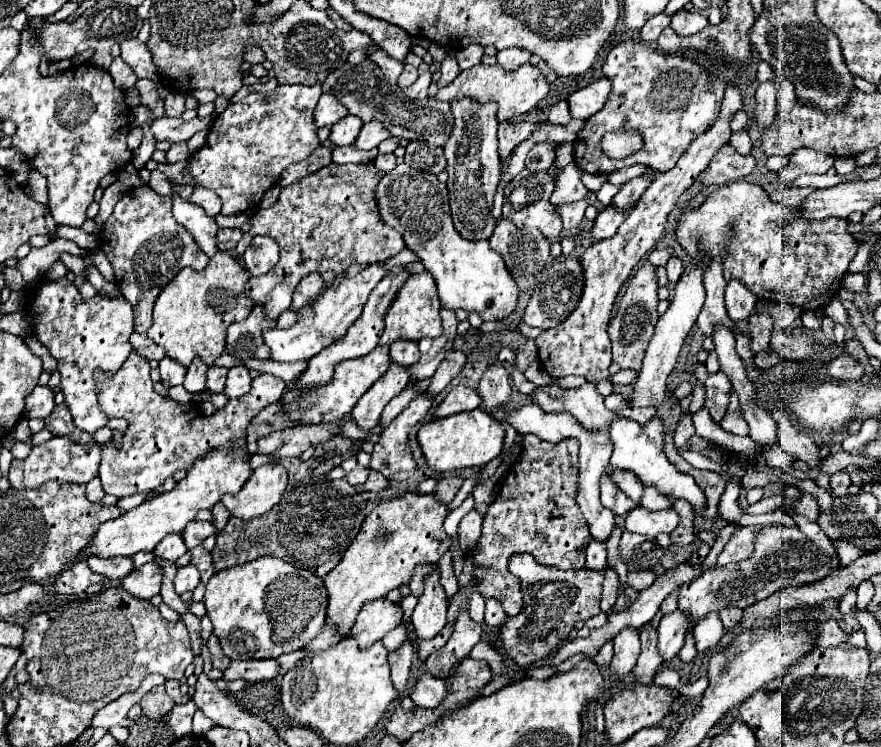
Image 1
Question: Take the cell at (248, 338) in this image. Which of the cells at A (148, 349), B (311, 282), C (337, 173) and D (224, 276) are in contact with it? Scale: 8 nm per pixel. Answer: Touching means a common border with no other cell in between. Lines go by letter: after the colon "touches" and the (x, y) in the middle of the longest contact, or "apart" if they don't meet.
A: apart
B: apart
C: touches (263, 313)
D: touches (232, 324)

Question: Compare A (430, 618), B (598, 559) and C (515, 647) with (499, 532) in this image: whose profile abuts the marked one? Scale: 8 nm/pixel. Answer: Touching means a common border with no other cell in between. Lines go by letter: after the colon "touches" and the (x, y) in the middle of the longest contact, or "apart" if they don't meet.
A: touches (443, 627)
B: touches (585, 552)
C: touches (519, 578)

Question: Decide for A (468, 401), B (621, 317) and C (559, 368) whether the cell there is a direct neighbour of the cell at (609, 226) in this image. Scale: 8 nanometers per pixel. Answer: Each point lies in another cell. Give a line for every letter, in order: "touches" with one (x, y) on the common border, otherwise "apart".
A: apart
B: apart
C: touches (615, 231)

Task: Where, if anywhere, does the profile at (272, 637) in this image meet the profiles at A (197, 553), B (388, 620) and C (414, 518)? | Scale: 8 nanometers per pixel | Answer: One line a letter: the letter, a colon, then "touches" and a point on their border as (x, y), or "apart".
A: touches (209, 578)
B: apart
C: touches (326, 600)

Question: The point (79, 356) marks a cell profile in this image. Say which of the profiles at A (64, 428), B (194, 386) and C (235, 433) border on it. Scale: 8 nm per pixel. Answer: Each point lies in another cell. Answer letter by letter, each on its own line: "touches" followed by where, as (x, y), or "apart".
A: touches (73, 421)
B: apart
C: touches (95, 387)

